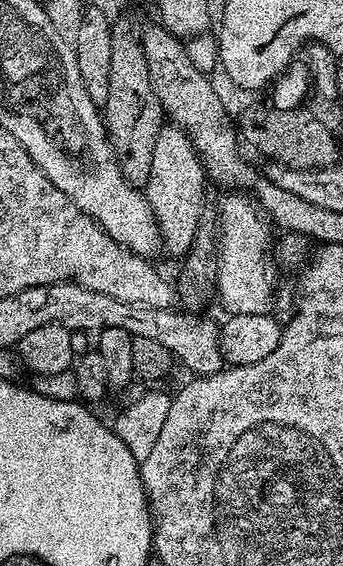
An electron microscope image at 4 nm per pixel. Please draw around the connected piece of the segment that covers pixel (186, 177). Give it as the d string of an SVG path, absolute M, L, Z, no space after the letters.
M163 124L156 136L156 148L152 148L152 172L144 193L154 213L165 253L184 256L190 250L204 213L202 201L206 198L206 184L208 177L192 140L181 127Z

